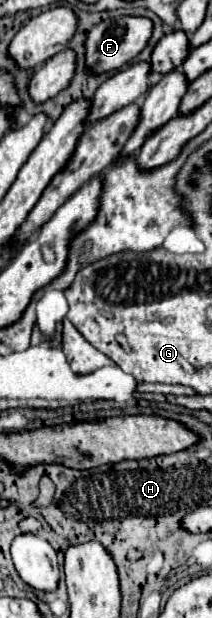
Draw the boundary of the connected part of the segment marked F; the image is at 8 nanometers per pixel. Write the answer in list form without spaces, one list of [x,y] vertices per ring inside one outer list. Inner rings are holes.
[[[113,17],[97,23],[85,39],[85,67],[95,75],[121,69],[137,53],[145,49],[151,37],[151,29],[153,29],[153,23],[143,17]]]

